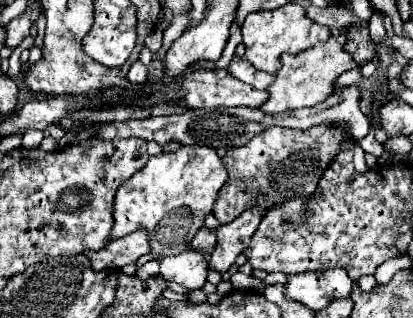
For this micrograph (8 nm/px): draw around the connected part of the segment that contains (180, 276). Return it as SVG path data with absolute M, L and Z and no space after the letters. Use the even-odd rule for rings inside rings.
M188 249L180 255L164 257L160 261L160 275L186 289L202 289L208 275L208 261L200 251Z

